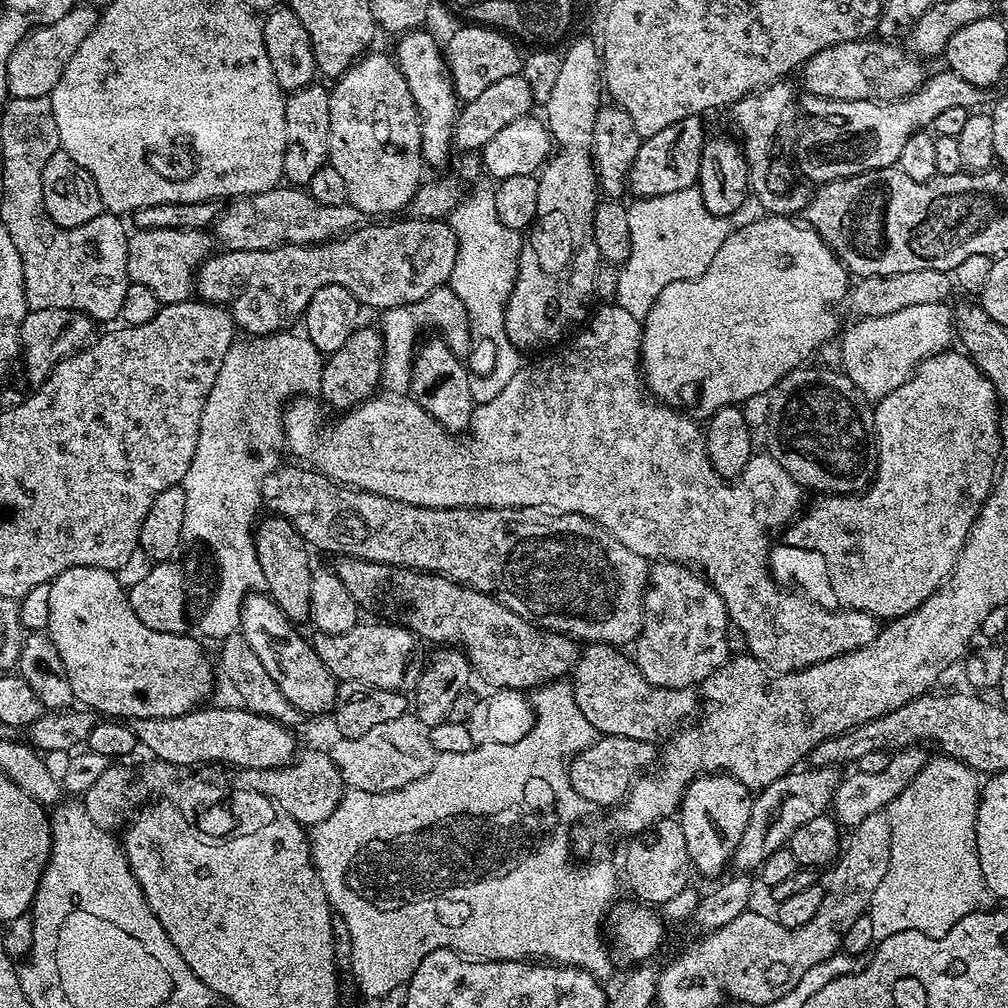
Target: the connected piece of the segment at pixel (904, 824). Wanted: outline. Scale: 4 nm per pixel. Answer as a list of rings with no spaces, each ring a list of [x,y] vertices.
[[[943,754],[929,759],[924,769],[890,802],[886,813],[890,822],[890,863],[882,883],[874,890],[866,915],[873,927],[874,942],[880,943],[902,930],[918,930],[927,937],[942,938],[968,914],[987,911],[994,897],[986,886],[978,865],[976,845],[976,804],[981,781],[975,768]]]

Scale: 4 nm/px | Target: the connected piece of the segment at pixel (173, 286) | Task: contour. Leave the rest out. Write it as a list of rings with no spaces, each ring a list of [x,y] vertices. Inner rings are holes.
[[[141,228],[128,237],[126,270],[129,281],[138,286],[147,286],[161,305],[177,304],[189,299],[194,292],[194,273],[214,252],[214,240],[207,231],[154,230]]]

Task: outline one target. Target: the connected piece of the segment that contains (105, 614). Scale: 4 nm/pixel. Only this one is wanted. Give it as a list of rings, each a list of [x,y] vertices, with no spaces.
[[[90,566],[71,568],[58,574],[47,585],[47,592],[46,631],[62,658],[63,674],[70,682],[73,697],[85,709],[104,718],[123,718],[131,722],[138,718],[186,714],[207,701],[204,699],[212,692],[214,664],[204,657],[205,645],[195,635],[155,632],[138,622],[138,614],[134,614],[128,604],[127,591],[114,572]]]

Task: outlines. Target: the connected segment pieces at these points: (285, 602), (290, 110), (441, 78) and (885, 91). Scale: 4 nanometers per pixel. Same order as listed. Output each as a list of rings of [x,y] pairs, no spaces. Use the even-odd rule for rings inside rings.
[[[268,514],[257,523],[254,529],[254,539],[256,542],[256,553],[258,554],[258,566],[262,566],[262,574],[264,575],[264,588],[267,595],[272,597],[272,601],[287,614],[288,619],[293,624],[303,625],[303,620],[307,621],[312,615],[312,603],[310,602],[310,590],[312,589],[312,573],[314,565],[308,561],[310,549],[304,540],[298,534],[298,530],[294,530],[294,526],[286,518],[275,514]]]
[[[319,82],[311,86],[299,88],[296,92],[287,93],[284,101],[286,114],[286,154],[284,155],[284,180],[292,186],[306,186],[318,172],[329,163],[328,147],[330,146],[330,98],[329,89],[323,88]]]
[[[408,30],[399,37],[394,51],[396,64],[410,86],[414,106],[420,115],[420,155],[425,165],[433,164],[440,168],[454,152],[454,133],[458,115],[456,91],[452,85],[452,73],[448,70],[448,61],[442,51],[442,44],[425,30]]]
[[[876,39],[847,40],[818,50],[802,65],[805,93],[821,100],[894,101],[918,90],[926,79],[921,61],[907,47]]]

